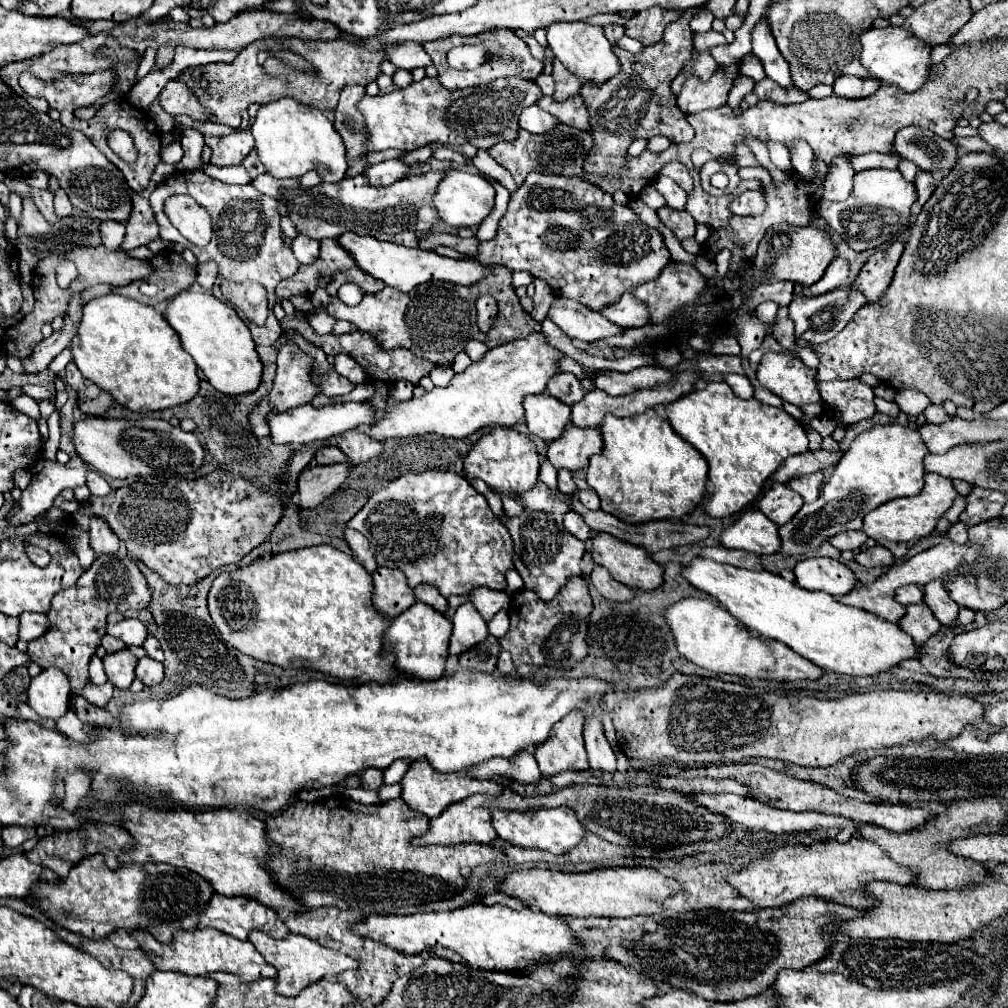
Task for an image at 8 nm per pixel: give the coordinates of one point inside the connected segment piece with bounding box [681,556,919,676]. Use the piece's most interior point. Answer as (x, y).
(842, 639)

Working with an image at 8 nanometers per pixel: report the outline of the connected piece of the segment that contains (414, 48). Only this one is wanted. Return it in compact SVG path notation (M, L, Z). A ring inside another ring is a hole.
M403 42L395 48L389 48L387 50L391 56L389 56L389 62L393 62L397 68L403 68L403 70L415 70L419 66L429 66L431 64L431 58L427 56L427 52L423 50L421 44L417 42Z

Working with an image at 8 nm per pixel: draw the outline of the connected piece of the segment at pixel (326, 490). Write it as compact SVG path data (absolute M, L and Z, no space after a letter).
M347 464L307 466L299 476L299 508L317 508L327 496L331 496L347 478Z

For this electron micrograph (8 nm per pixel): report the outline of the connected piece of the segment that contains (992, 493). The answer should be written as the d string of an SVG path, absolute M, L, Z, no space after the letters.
M975 486L967 500L967 508L961 512L961 522L975 526L983 520L995 518L1001 514L1001 508L1005 506L1005 502L1007 502L1007 494L999 490L987 490L987 488Z

